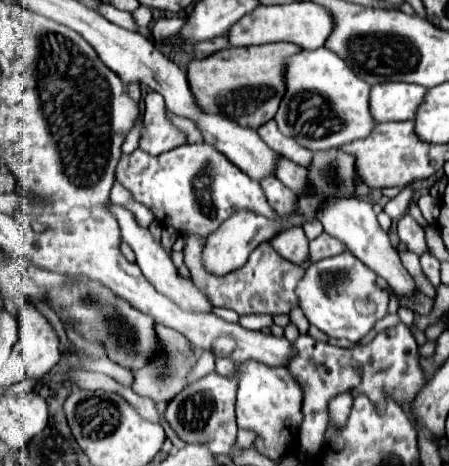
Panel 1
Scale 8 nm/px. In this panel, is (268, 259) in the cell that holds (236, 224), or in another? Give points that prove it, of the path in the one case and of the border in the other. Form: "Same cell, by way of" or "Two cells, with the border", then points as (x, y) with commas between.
Two cells, with the border (206, 237), (203, 259), (206, 268), (217, 275), (224, 275), (240, 269), (248, 261), (249, 255), (262, 242), (269, 242)

